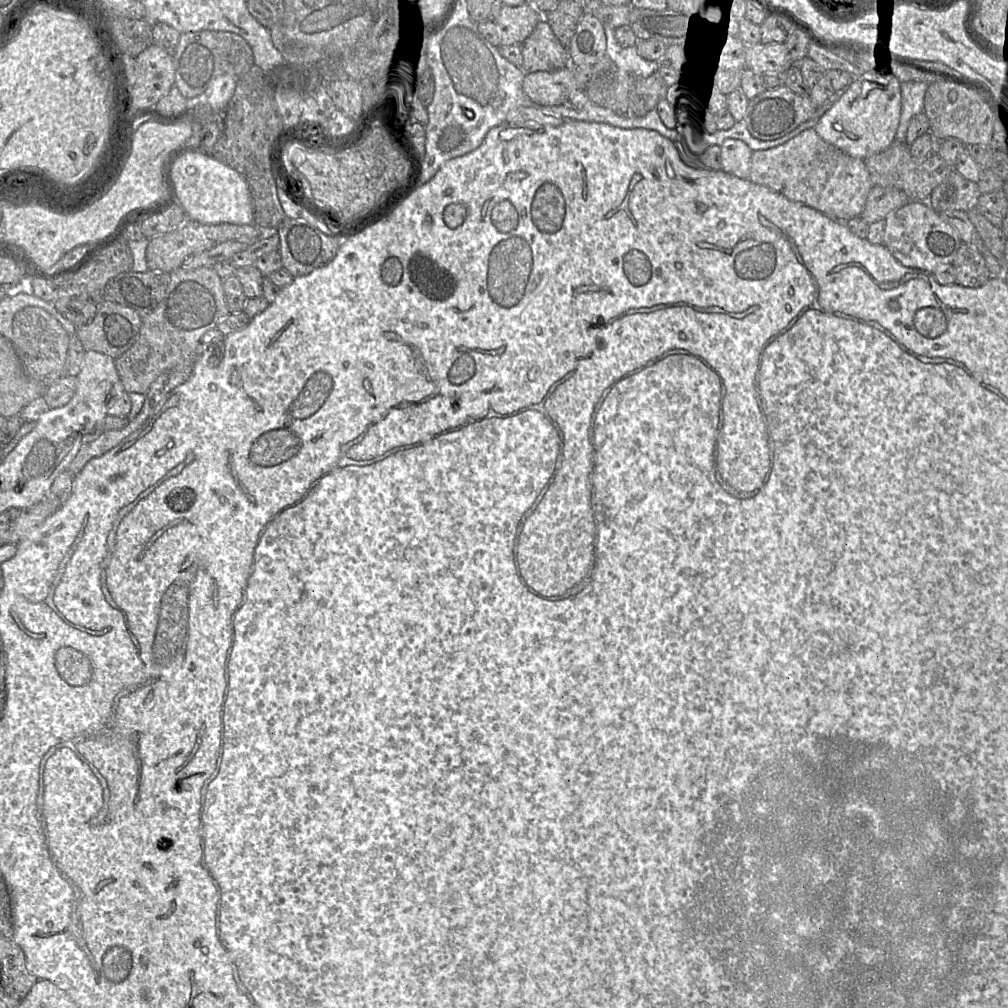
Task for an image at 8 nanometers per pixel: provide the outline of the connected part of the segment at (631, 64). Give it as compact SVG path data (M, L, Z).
M604 25L606 34L606 56L616 65L619 71L637 77L649 77L659 70L660 63L642 58L636 46L622 47L615 39L615 29Z

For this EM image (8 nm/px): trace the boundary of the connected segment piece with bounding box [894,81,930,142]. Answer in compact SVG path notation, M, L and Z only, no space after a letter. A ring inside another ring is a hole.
M921 81L902 82L902 110L894 142L905 142L911 119L924 112L924 97L929 85Z

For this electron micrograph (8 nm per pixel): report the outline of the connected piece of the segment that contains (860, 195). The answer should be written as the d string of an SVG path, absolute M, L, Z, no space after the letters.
M814 128L802 131L782 145L753 151L749 180L838 221L861 217L874 187L863 159L850 156L829 144Z

